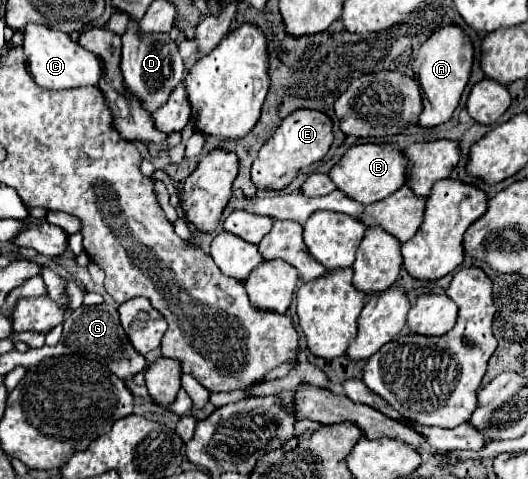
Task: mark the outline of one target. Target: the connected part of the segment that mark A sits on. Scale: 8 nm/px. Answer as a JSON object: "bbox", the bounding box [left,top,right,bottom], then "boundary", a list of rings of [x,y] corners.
{"bbox":[414,25,474,127],"boundary":[[[456,25],[438,29],[422,43],[418,59],[414,63],[418,83],[422,87],[424,97],[428,99],[428,101],[424,101],[424,111],[420,115],[422,127],[436,127],[440,123],[446,123],[452,117],[452,113],[458,107],[458,101],[462,97],[462,91],[470,79],[472,57],[474,57],[472,43],[466,37],[466,33]]]}

